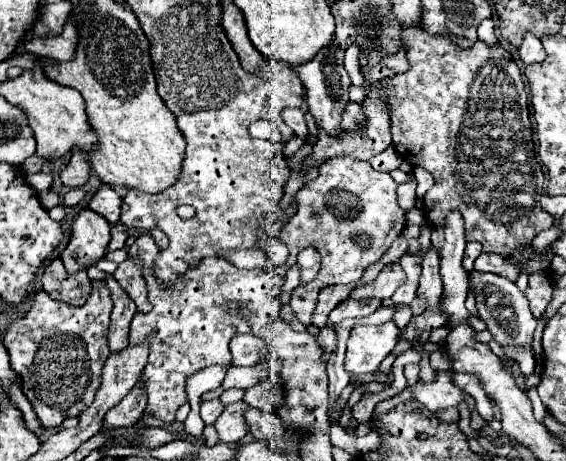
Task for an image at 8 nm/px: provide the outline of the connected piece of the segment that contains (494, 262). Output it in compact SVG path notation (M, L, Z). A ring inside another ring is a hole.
M482 253L478 257L478 261L474 263L474 269L478 271L490 271L490 273L498 273L510 281L516 281L518 275L520 275L520 267L516 263L512 263L510 259L506 257L500 257L496 253Z

